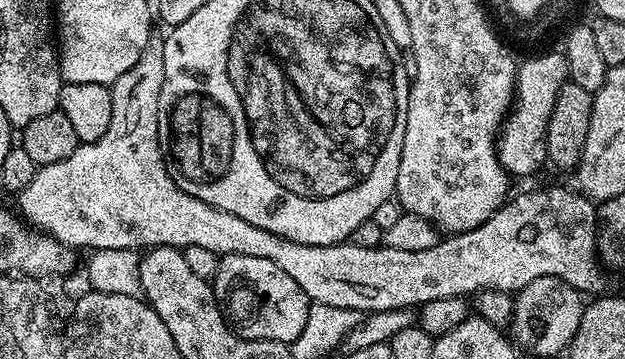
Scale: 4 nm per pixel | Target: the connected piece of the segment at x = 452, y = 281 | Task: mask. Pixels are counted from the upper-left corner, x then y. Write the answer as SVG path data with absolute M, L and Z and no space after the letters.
M153 35L146 43L142 55L138 55L138 63L134 63L134 67L130 67L126 75L122 75L110 86L112 114L110 127L106 135L102 135L102 139L85 141L76 148L74 155L64 161L37 168L34 179L30 179L30 187L26 187L18 195L18 213L27 224L39 229L41 233L50 234L64 245L71 245L77 251L147 251L157 245L170 245L181 251L186 247L206 247L206 251L214 251L217 255L229 253L254 255L254 259L270 259L270 263L282 267L282 271L286 271L286 275L290 275L290 279L294 279L294 283L302 287L309 302L357 309L363 315L391 309L412 309L434 299L467 298L481 293L483 289L515 294L526 287L526 283L534 283L534 279L543 277L562 279L581 295L600 295L605 292L606 270L596 253L596 205L583 193L577 193L571 188L536 189L533 193L520 193L517 197L515 194L504 202L501 209L494 211L494 215L490 215L486 223L465 233L445 236L437 240L434 247L426 247L426 251L398 251L387 247L371 249L351 243L294 243L270 231L262 231L260 227L254 227L244 219L238 219L236 215L210 207L210 203L202 203L202 199L194 199L194 195L186 195L186 191L182 191L174 183L174 179L170 179L158 139L158 99L162 95L164 82L164 42L163 36Z

